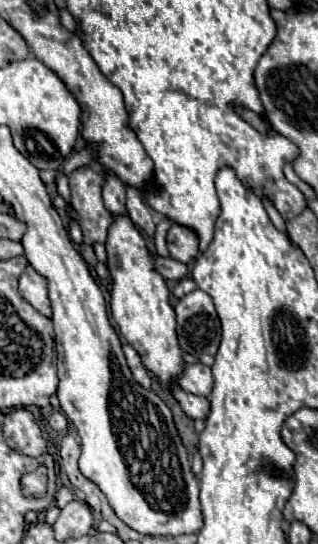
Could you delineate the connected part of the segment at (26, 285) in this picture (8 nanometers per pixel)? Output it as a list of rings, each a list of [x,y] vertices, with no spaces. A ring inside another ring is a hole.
[[[28,266],[24,270],[24,274],[20,276],[20,282],[18,282],[18,290],[20,290],[20,296],[30,302],[42,316],[52,316],[52,306],[50,306],[50,300],[48,300],[48,286],[46,286],[46,278],[40,276],[32,266]]]

